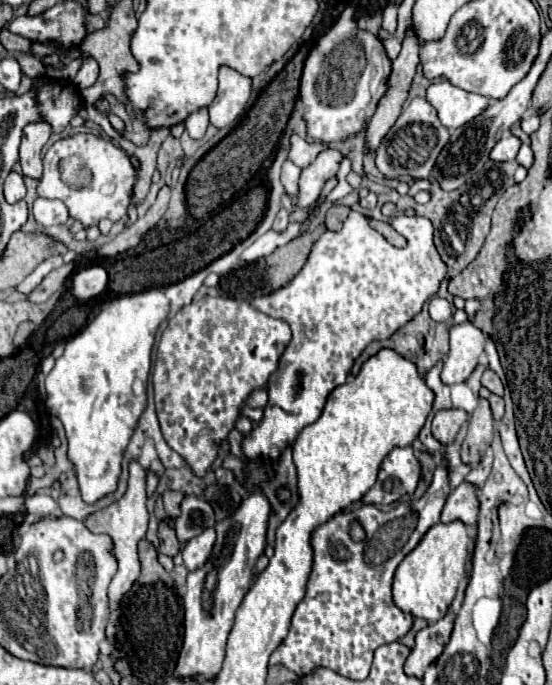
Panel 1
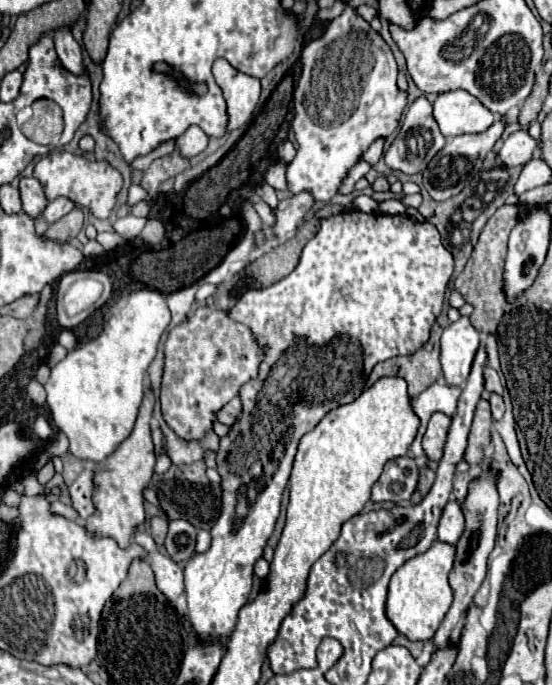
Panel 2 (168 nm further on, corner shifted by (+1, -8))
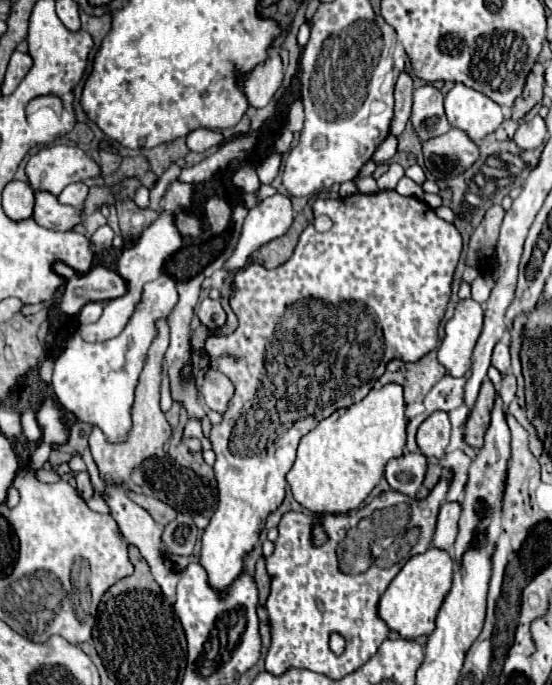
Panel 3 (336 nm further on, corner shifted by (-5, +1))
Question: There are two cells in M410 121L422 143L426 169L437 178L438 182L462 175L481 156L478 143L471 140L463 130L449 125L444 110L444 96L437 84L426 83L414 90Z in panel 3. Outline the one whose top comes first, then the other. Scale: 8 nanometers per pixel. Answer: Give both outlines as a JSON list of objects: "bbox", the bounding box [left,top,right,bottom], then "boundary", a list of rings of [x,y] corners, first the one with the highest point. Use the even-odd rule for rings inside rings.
[{"bbox":[410,83,452,143],"boundary":[[[426,83],[414,90],[410,121],[421,143],[434,140],[452,128],[444,110],[444,96],[437,84]]]},{"bbox":[422,127,481,182],"boundary":[[[454,127],[442,136],[422,143],[422,152],[426,169],[438,182],[462,175],[481,156],[478,143],[471,140],[463,130]]]}]

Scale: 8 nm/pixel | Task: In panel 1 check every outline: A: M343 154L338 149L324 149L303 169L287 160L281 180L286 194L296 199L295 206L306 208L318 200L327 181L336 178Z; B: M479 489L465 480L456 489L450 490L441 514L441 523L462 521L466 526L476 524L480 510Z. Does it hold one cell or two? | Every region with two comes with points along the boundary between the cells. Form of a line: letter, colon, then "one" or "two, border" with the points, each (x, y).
A: two, border (301, 169), (298, 177), (298, 193), (296, 198)
B: one

